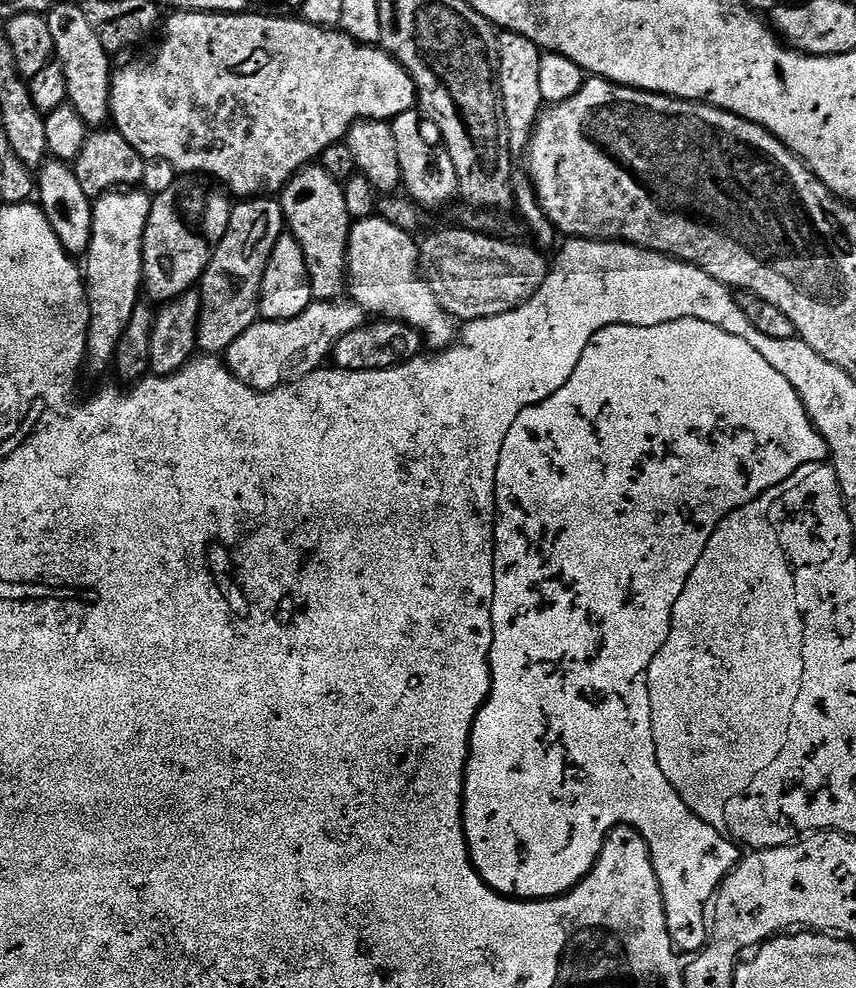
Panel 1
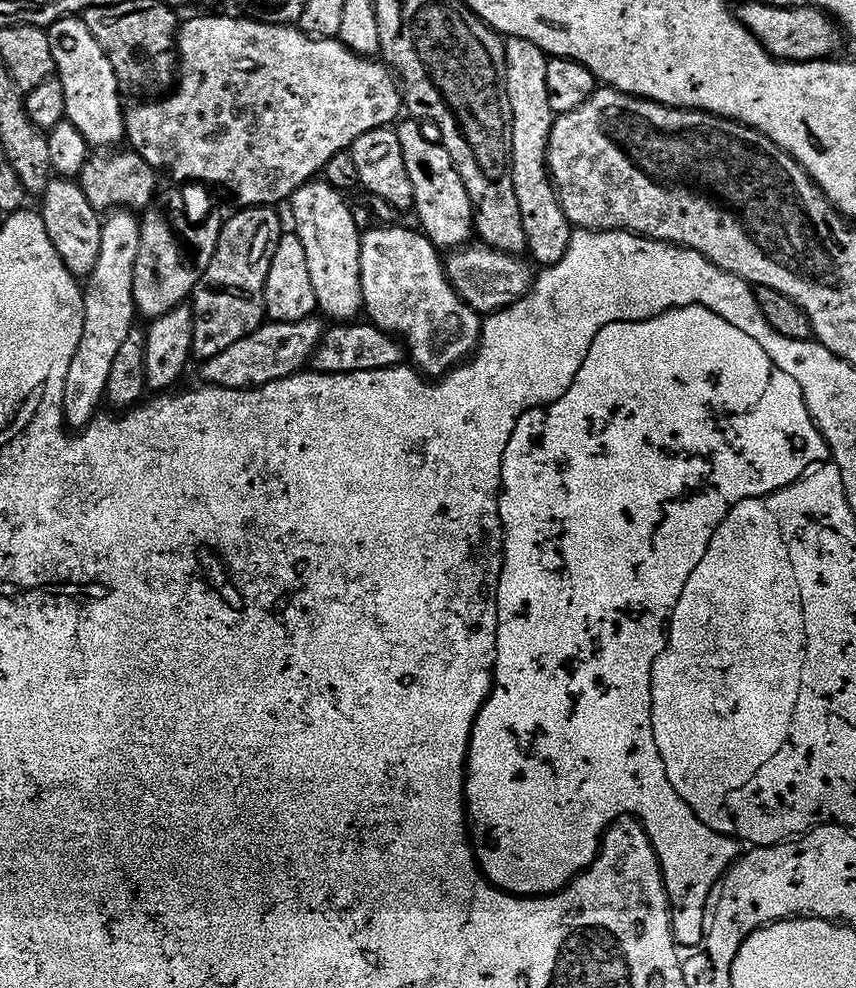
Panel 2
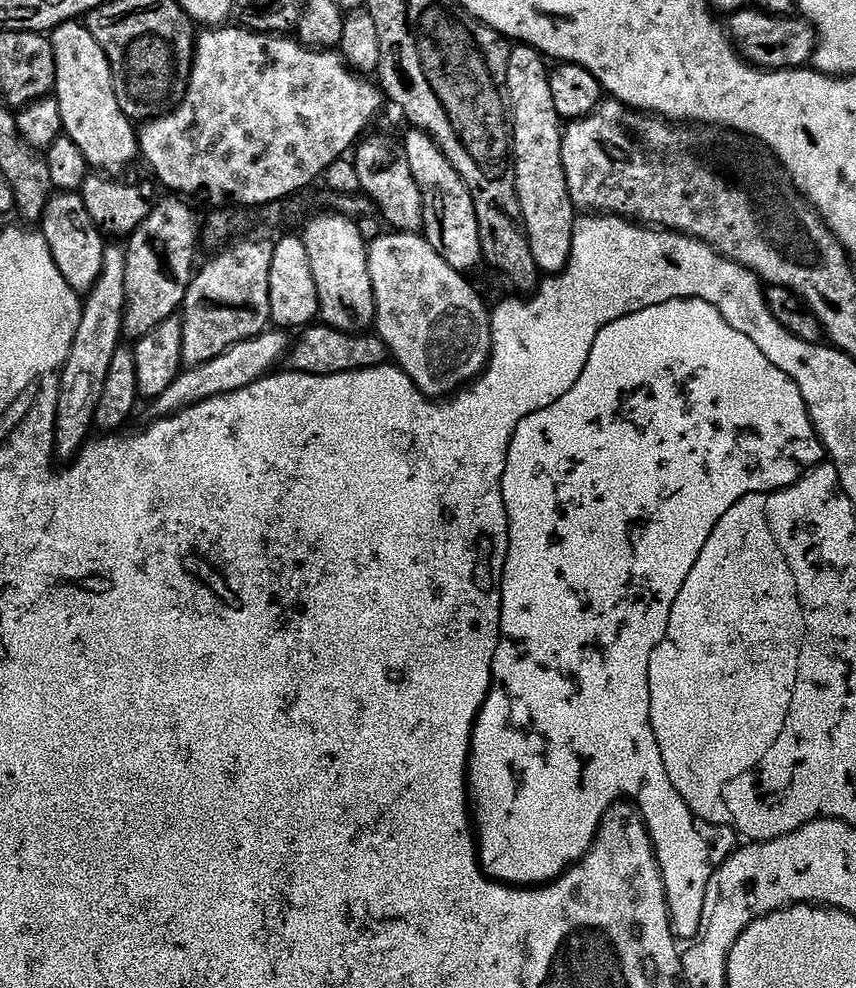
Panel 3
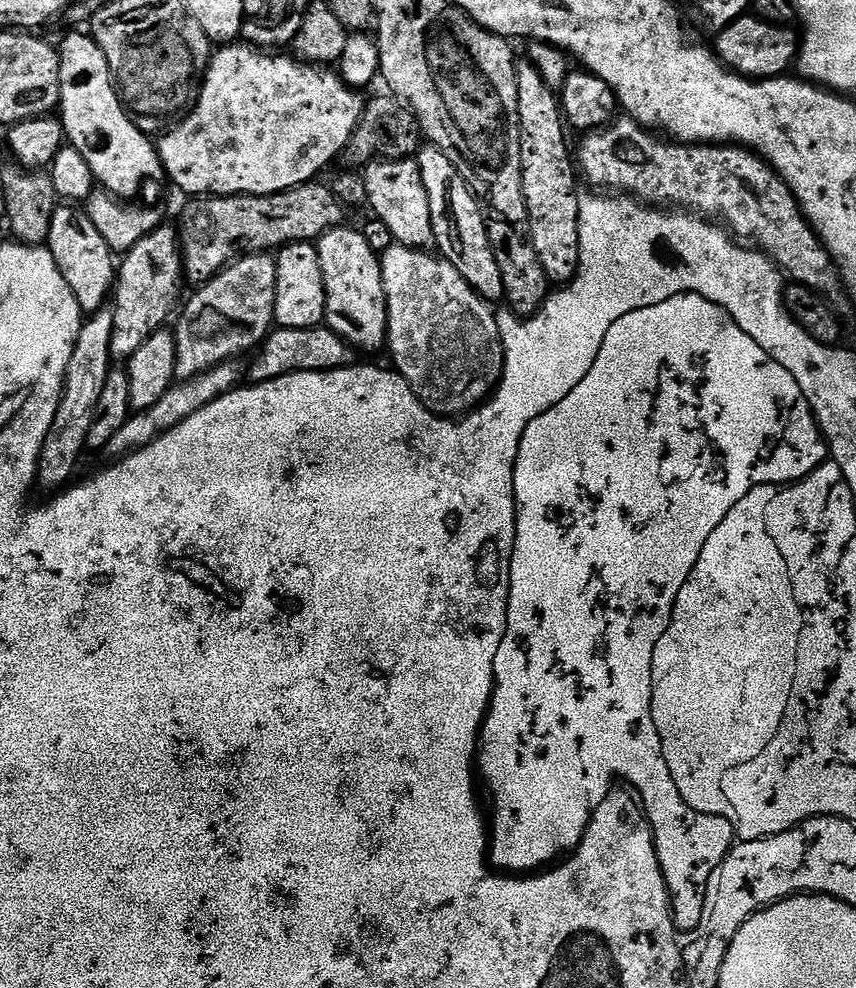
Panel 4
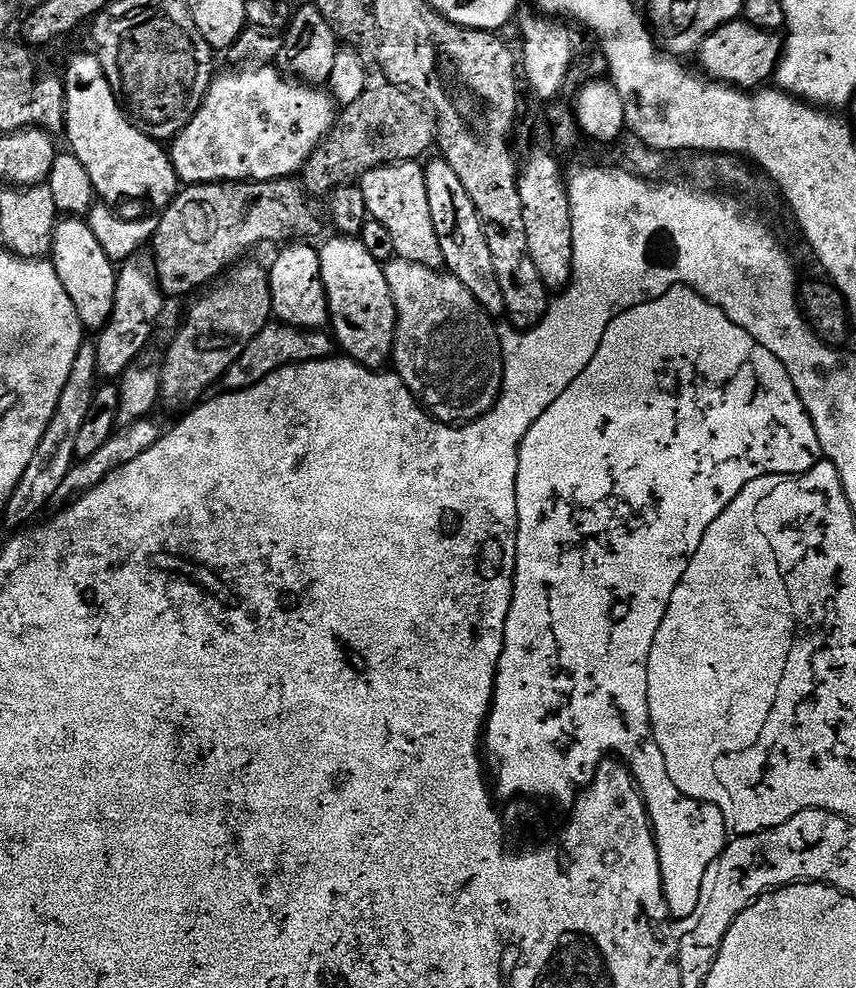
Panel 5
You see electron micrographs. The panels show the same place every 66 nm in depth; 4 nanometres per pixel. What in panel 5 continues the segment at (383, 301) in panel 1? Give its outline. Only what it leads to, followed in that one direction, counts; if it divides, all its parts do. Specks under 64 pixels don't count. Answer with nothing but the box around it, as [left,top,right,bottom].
[384,258,504,426]

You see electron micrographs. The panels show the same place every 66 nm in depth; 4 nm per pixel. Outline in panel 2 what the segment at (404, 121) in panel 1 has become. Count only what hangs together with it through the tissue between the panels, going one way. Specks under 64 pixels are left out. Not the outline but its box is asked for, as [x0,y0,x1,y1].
[398,118,475,252]

